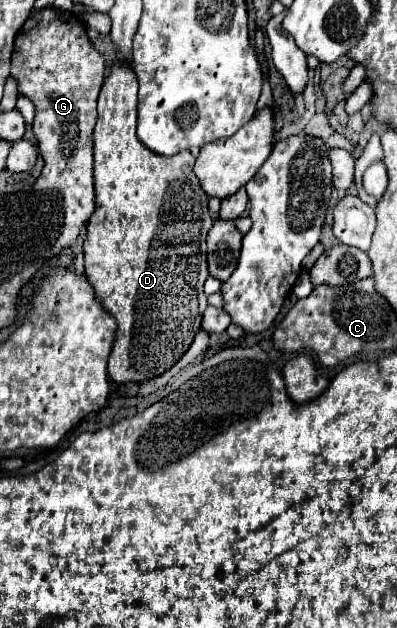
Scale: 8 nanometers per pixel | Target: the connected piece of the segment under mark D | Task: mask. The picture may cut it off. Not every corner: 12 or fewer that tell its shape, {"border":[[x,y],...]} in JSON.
{"border":[[138,83],[98,97],[86,277],[114,383],[192,345],[214,225],[190,151],[136,137]]}

